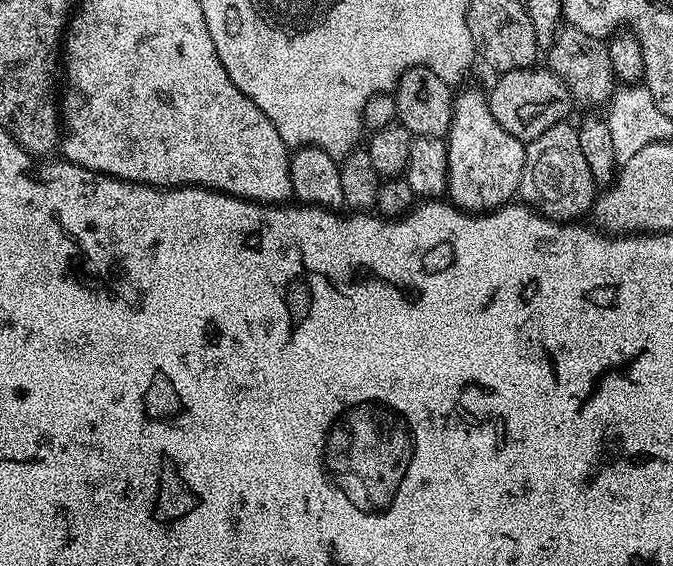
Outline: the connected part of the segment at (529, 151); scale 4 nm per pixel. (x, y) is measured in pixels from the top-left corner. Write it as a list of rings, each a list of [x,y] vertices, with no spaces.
[[[561,122],[550,126],[546,134],[527,141],[524,150],[524,169],[520,179],[519,199],[536,209],[548,220],[576,222],[593,211],[598,195],[596,179],[586,166],[582,146],[578,142],[577,125]]]

